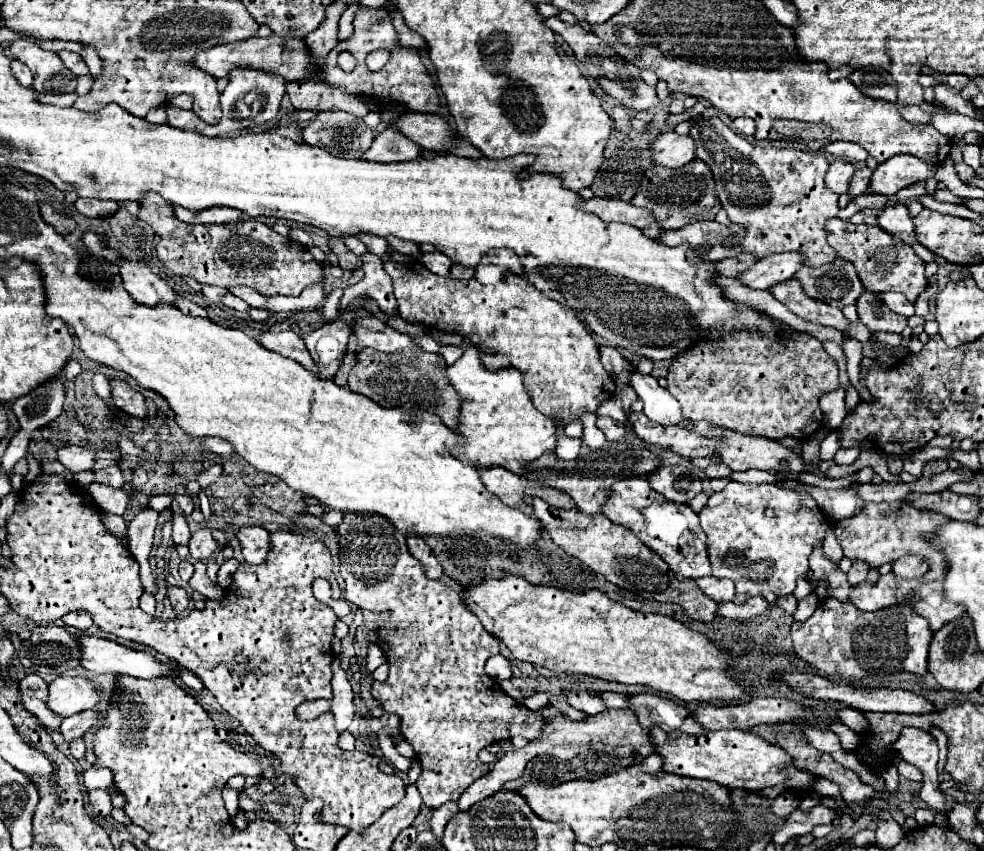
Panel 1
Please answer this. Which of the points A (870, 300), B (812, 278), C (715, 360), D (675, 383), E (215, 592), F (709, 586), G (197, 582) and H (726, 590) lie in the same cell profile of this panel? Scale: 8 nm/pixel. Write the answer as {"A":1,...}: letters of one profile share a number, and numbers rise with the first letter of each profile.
{"A":1,"B":2,"C":3,"D":3,"E":4,"F":5,"G":4,"H":5}

